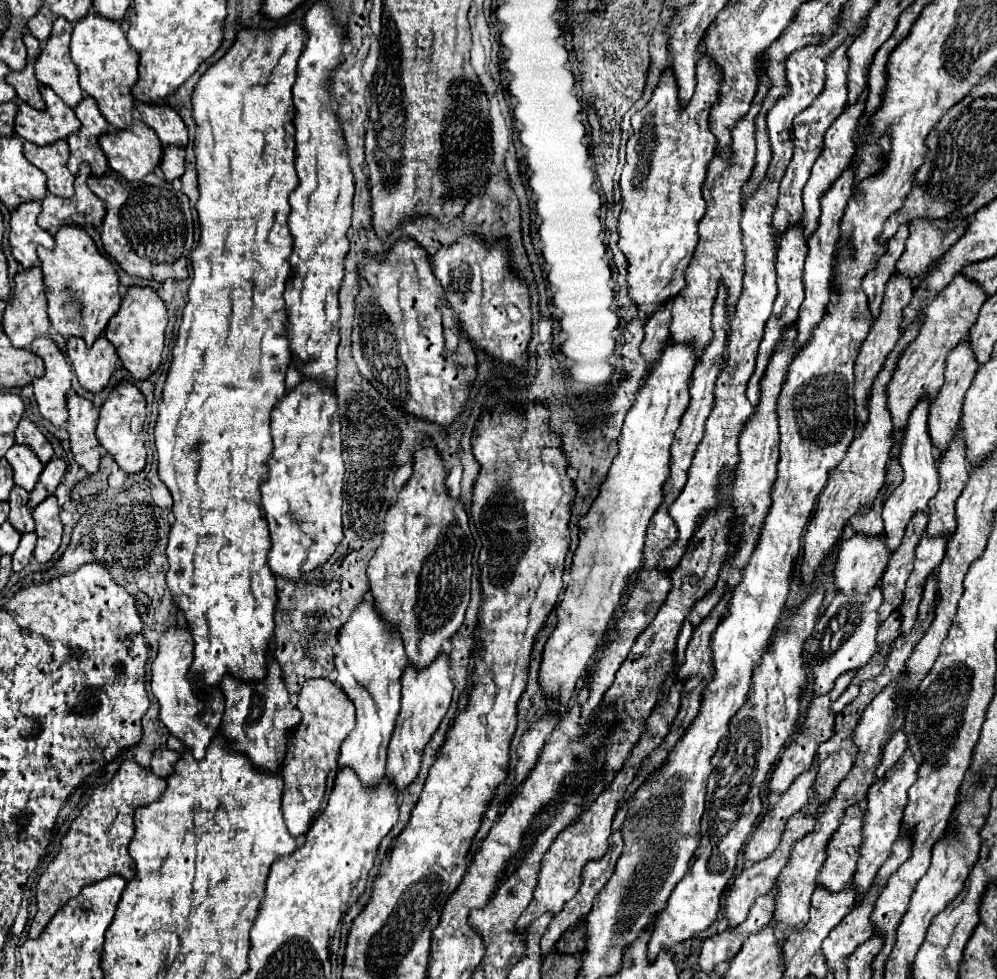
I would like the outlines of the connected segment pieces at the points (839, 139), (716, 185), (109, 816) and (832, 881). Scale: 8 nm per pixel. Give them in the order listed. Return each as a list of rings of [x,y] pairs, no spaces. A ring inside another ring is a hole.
[[[866,92],[860,96],[858,104],[854,106],[848,106],[838,118],[836,122],[828,128],[826,136],[824,136],[824,150],[822,154],[818,156],[816,164],[812,166],[812,174],[810,174],[810,180],[806,182],[804,186],[804,230],[806,230],[806,236],[810,236],[814,232],[814,228],[818,226],[818,216],[820,216],[820,196],[830,188],[830,184],[840,176],[840,172],[852,162],[852,156],[854,156],[854,142],[852,142],[852,136],[856,132],[856,126],[858,126],[858,118],[864,110],[864,102],[866,102]]]
[[[764,70],[760,72],[760,84],[758,92],[752,100],[752,106],[748,114],[730,130],[732,142],[730,142],[730,154],[722,156],[716,154],[712,158],[712,164],[708,164],[708,174],[704,182],[704,200],[706,200],[706,214],[702,216],[698,224],[698,246],[694,250],[694,256],[684,272],[686,278],[686,288],[672,300],[672,326],[670,326],[670,336],[674,342],[694,342],[696,348],[696,358],[700,360],[704,346],[712,340],[712,304],[716,300],[716,288],[718,282],[724,280],[728,286],[728,318],[732,316],[734,304],[740,296],[742,290],[742,274],[744,274],[744,246],[742,246],[742,232],[740,232],[740,214],[742,214],[742,204],[740,204],[740,192],[742,186],[748,182],[752,168],[754,168],[754,156],[756,156],[756,138],[754,138],[754,128],[756,128],[756,116],[762,108],[762,100],[766,98],[772,82],[768,76],[764,76]]]
[[[124,760],[114,774],[114,778],[106,784],[106,788],[96,788],[82,808],[78,818],[70,824],[68,832],[62,838],[62,846],[54,860],[46,866],[38,880],[38,912],[28,928],[30,938],[38,938],[50,918],[74,896],[80,894],[82,886],[104,880],[106,876],[118,874],[130,880],[136,874],[136,866],[132,856],[128,854],[128,844],[134,836],[134,808],[140,804],[150,804],[160,798],[166,790],[166,780],[152,774],[152,770]]]
[[[850,806],[842,818],[838,832],[828,844],[828,858],[818,874],[818,882],[828,886],[832,892],[840,892],[846,884],[850,884],[852,874],[856,872],[860,846],[864,842],[862,818],[864,814],[860,806]]]

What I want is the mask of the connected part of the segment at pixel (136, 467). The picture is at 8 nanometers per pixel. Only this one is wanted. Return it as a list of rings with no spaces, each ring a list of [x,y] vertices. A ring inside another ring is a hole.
[[[122,380],[114,386],[114,390],[110,392],[110,396],[106,398],[106,402],[102,404],[102,410],[100,410],[96,436],[98,436],[100,444],[106,448],[106,452],[114,454],[114,460],[118,462],[118,466],[128,474],[142,472],[144,464],[146,464],[146,448],[142,442],[144,418],[146,418],[146,398],[128,380]]]

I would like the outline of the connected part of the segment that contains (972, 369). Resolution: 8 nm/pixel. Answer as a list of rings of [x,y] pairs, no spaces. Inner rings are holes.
[[[968,340],[960,342],[960,346],[956,346],[950,354],[948,354],[948,360],[946,360],[946,380],[938,392],[938,396],[934,398],[934,402],[930,404],[930,418],[928,418],[928,432],[930,432],[930,438],[932,438],[932,444],[936,446],[938,452],[942,452],[950,438],[954,436],[954,432],[958,430],[958,424],[960,424],[960,410],[962,410],[962,402],[964,402],[964,396],[972,384],[972,378],[978,370],[978,362],[976,358],[972,358],[972,346],[968,346]]]

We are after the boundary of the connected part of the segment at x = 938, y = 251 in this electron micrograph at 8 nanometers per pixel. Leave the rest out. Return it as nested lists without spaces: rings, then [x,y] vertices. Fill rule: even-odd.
[[[924,218],[910,222],[910,238],[906,242],[906,252],[896,264],[896,270],[908,278],[924,276],[932,262],[940,260],[942,254],[964,234],[968,218]]]

